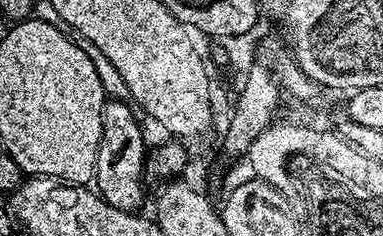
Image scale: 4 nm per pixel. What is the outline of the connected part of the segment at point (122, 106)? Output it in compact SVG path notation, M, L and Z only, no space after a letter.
M107 98L100 117L100 145L96 153L93 182L98 194L112 209L137 212L146 195L142 179L144 180L148 146L146 147L142 127L134 114L135 108L129 102Z

